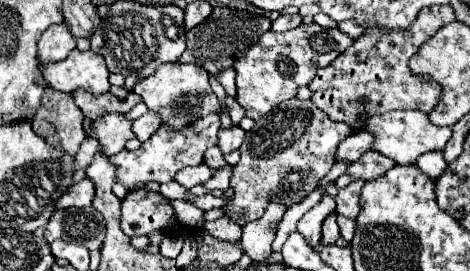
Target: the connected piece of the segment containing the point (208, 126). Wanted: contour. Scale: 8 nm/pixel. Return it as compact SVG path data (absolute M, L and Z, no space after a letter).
M216 114L204 116L198 122L184 126L180 132L170 132L164 126L158 128L158 132L144 144L140 144L138 150L128 152L122 150L116 156L110 156L112 164L116 164L116 182L122 184L124 188L132 188L138 182L170 182L174 178L174 174L184 168L184 166L198 166L202 164L202 156L206 152L206 148L214 146L218 142L218 128L220 128L220 118Z

